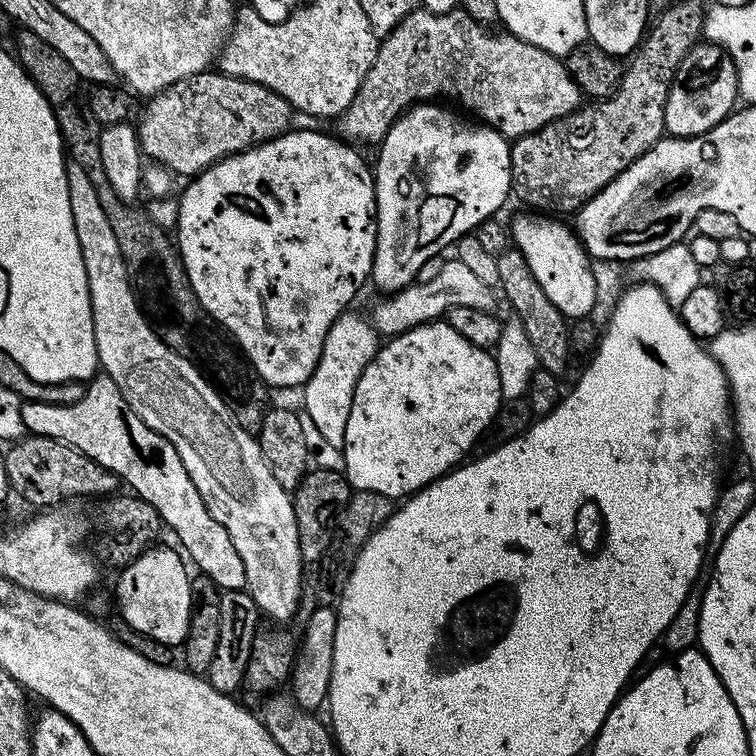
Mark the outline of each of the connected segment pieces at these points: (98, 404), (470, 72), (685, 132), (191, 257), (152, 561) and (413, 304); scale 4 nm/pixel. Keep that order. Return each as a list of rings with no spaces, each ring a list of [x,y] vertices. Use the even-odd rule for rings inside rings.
[[[97,374],[87,381],[82,398],[73,404],[47,404],[46,402],[34,402],[33,400],[22,403],[22,422],[25,429],[31,435],[42,438],[54,438],[63,444],[69,444],[77,448],[82,454],[94,458],[106,470],[110,470],[113,477],[125,480],[135,495],[141,496],[154,510],[158,510],[163,527],[168,528],[180,539],[179,547],[186,553],[187,559],[193,565],[197,564],[199,571],[209,576],[220,590],[240,590],[246,585],[246,570],[242,566],[242,558],[238,558],[238,550],[234,550],[234,542],[230,542],[230,534],[206,510],[204,500],[198,494],[190,474],[186,474],[186,466],[182,466],[182,458],[178,458],[178,450],[162,434],[158,434],[122,398],[122,390],[114,382],[114,378],[103,374]]]
[[[417,7],[415,12],[398,22],[398,26],[389,36],[379,41],[376,61],[370,66],[362,86],[358,86],[354,102],[350,102],[350,106],[346,106],[346,110],[338,117],[341,132],[339,135],[345,141],[355,142],[357,145],[379,145],[390,126],[403,112],[407,112],[414,104],[435,101],[436,95],[461,104],[466,111],[477,116],[477,121],[502,133],[509,141],[531,132],[539,132],[542,126],[552,120],[562,118],[581,107],[581,90],[568,72],[565,61],[557,53],[542,50],[513,36],[507,30],[492,31],[496,30],[489,30],[470,18],[470,14],[459,10],[434,14]]]
[[[697,42],[678,66],[672,89],[666,98],[664,127],[672,138],[700,136],[726,119],[738,104],[736,67],[719,44]]]
[[[289,130],[282,136],[276,136],[255,148],[248,148],[233,156],[228,156],[216,164],[210,165],[205,172],[199,172],[187,181],[188,184],[176,204],[174,221],[174,243],[180,249],[180,257],[186,266],[186,274],[190,278],[190,286],[194,286],[194,294],[198,294],[198,302],[202,302],[209,316],[220,325],[221,329],[238,345],[241,352],[248,357],[254,370],[264,383],[276,388],[299,389],[314,374],[314,366],[318,366],[318,358],[322,354],[322,346],[326,342],[326,334],[330,326],[343,312],[349,311],[352,299],[360,292],[360,287],[369,283],[376,249],[376,181],[373,169],[355,152],[351,143],[327,136],[324,132],[296,132]]]
[[[160,547],[147,548],[134,563],[119,569],[114,600],[120,603],[119,619],[123,623],[158,642],[180,646],[187,637],[194,607],[189,565],[175,547]]]
[[[445,259],[442,270],[430,282],[411,283],[402,294],[388,294],[372,308],[370,323],[381,337],[391,338],[400,333],[417,328],[423,324],[430,324],[441,319],[454,306],[474,306],[474,310],[493,311],[497,306],[497,293],[486,282],[481,282],[476,275],[460,260]]]

